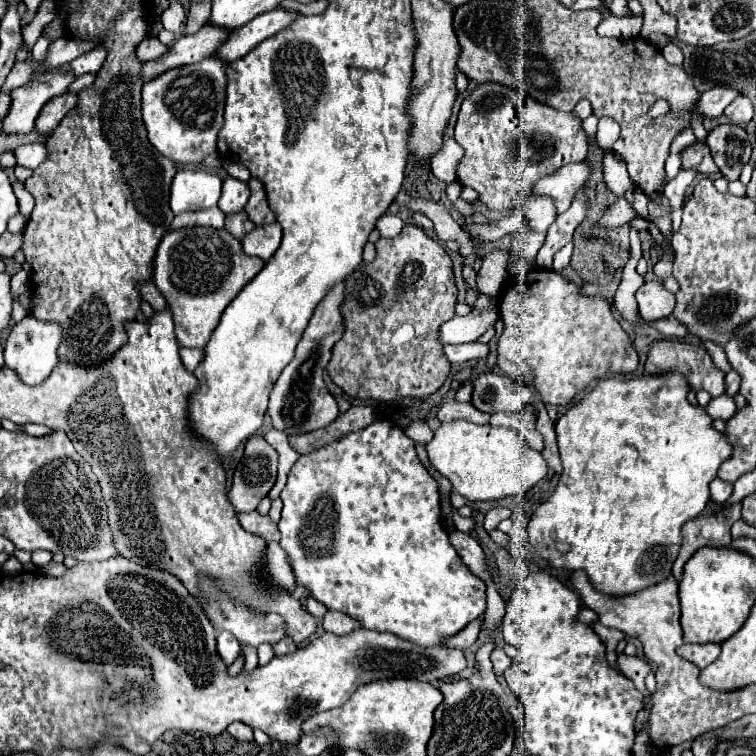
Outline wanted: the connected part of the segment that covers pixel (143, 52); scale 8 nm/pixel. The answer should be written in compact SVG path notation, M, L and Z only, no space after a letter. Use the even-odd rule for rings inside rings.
M146 36L138 46L136 46L136 58L140 62L148 62L148 60L156 60L160 58L168 48L158 40L158 38L152 38L152 36Z

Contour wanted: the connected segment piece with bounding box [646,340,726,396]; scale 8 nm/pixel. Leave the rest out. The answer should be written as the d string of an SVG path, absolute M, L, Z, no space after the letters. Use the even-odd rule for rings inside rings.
M660 340L660 342L654 342L650 352L648 352L648 360L646 360L646 374L660 374L660 372L668 372L668 370L682 372L688 378L688 382L692 384L694 392L706 390L712 396L722 396L724 390L726 390L724 372L712 364L712 358L704 350L704 346L700 346L700 344L682 342L682 340Z

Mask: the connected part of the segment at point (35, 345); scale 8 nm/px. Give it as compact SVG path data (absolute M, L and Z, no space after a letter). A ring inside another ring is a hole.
M26 316L22 322L18 322L6 342L4 348L4 364L18 374L18 378L28 384L28 386L38 386L42 384L52 368L58 364L56 348L60 346L60 326L52 322L40 322L32 316Z

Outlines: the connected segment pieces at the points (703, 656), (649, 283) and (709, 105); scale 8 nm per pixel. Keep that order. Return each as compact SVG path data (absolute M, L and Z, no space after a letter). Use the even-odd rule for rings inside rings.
M684 644L684 646L676 648L676 652L678 652L678 656L686 658L688 662L692 662L700 670L704 670L708 664L712 664L718 658L720 644L700 644L700 646L696 646L696 644Z
M646 280L635 295L638 312L646 322L656 322L662 320L664 316L670 316L676 300L674 294L670 294L662 280Z
M716 86L704 94L700 94L700 104L696 104L700 108L700 112L706 118L718 118L722 116L724 108L736 98L740 96L740 92L736 88L728 88L728 86Z

